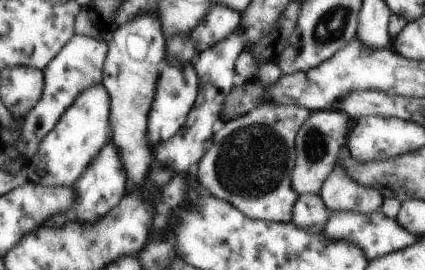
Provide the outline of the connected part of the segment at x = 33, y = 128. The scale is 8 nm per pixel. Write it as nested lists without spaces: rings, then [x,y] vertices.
[[[74,35],[61,48],[49,64],[42,70],[44,89],[42,97],[35,106],[22,117],[22,129],[17,142],[17,150],[25,160],[37,152],[39,143],[55,128],[62,114],[74,103],[86,88],[102,82],[102,68],[108,53],[108,44],[91,36]]]

